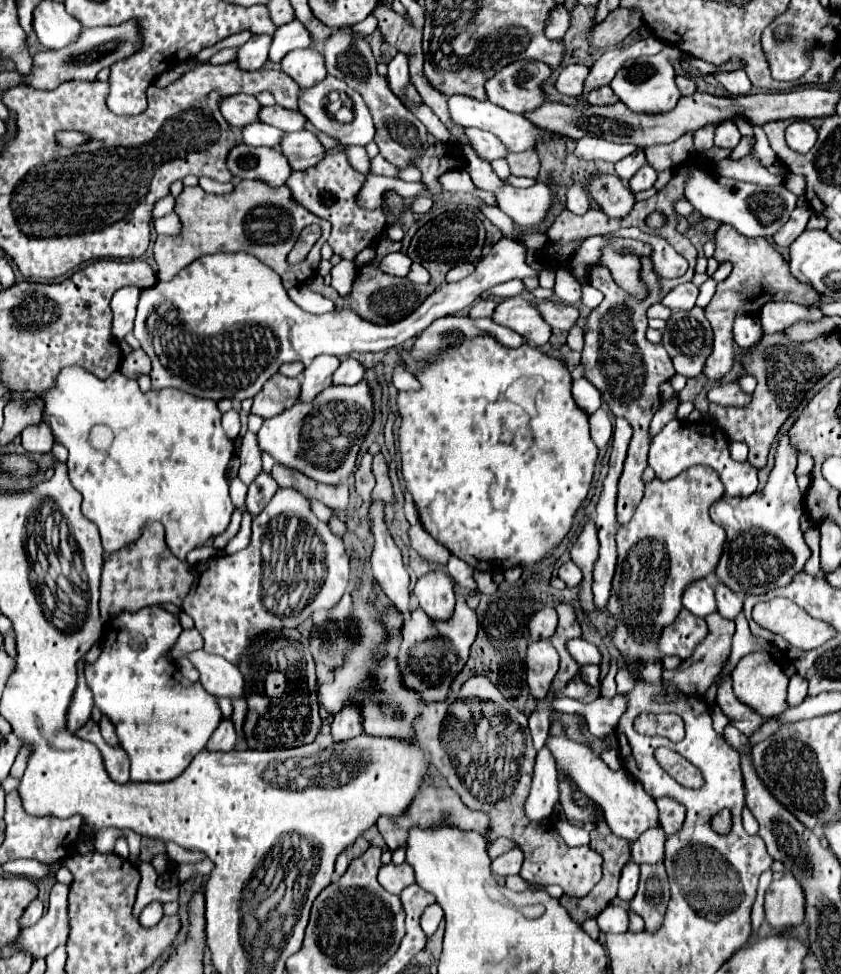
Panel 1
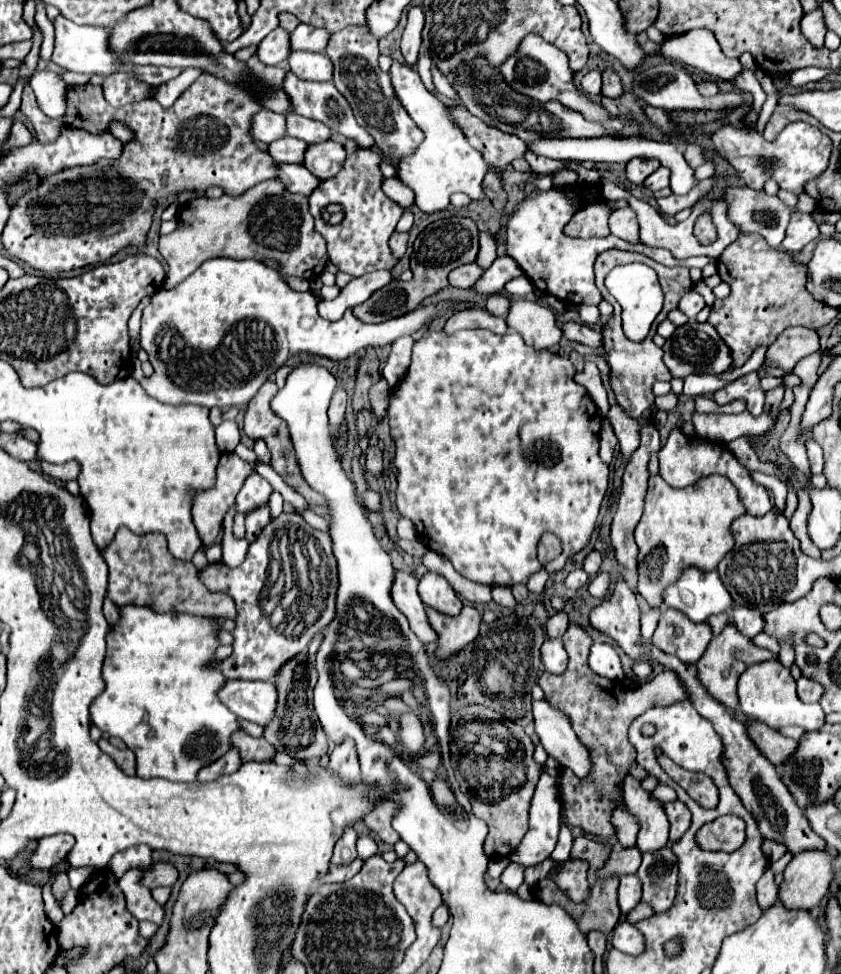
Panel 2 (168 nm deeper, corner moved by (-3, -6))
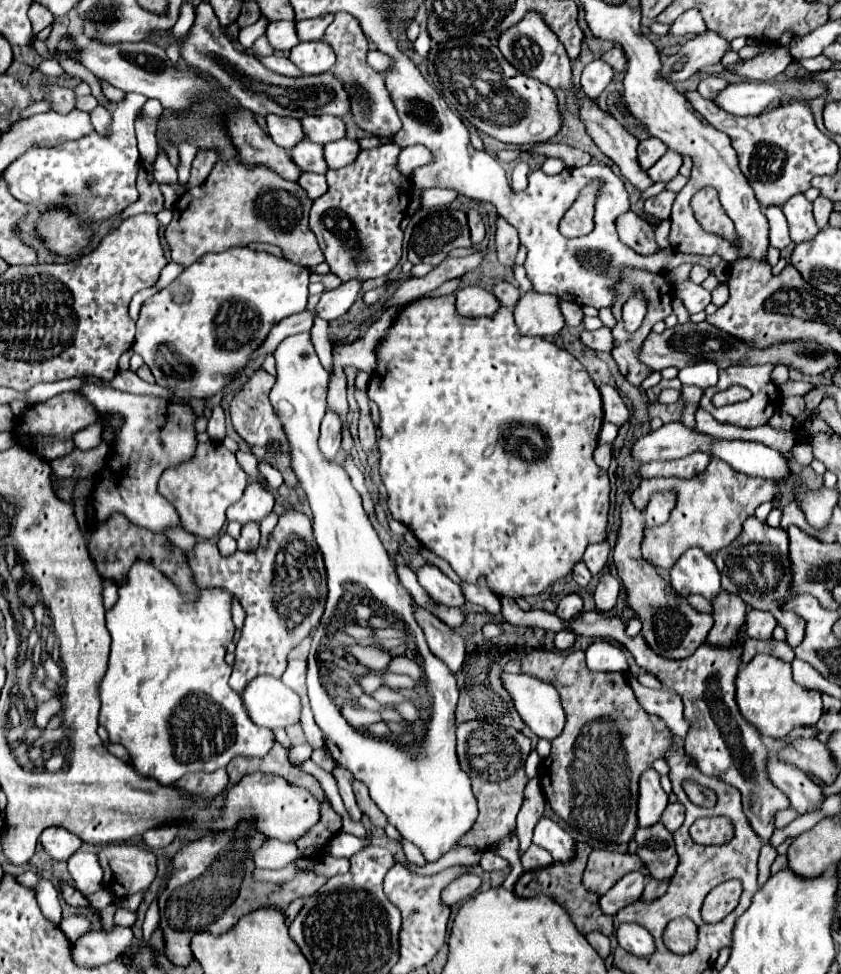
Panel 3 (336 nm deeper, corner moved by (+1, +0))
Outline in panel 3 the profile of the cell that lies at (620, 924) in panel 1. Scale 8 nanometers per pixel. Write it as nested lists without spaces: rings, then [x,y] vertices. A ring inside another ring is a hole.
[[[620,923],[614,935],[618,945],[636,957],[648,957],[654,953],[652,935],[638,923]]]

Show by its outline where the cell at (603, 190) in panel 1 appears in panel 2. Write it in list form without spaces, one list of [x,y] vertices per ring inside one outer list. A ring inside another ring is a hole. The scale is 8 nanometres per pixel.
[[[620,207],[610,215],[610,233],[632,245],[642,243],[638,229],[640,227],[638,227],[636,213],[630,207]]]

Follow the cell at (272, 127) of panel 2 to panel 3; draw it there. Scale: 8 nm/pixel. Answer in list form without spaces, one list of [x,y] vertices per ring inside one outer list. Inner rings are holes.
[[[268,115],[266,117],[266,125],[268,125],[268,133],[274,139],[276,145],[290,149],[294,147],[300,139],[304,139],[300,121],[292,119],[292,117],[276,117],[276,115]]]

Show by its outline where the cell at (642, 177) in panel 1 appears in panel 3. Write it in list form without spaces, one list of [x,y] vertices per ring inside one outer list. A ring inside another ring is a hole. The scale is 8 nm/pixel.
[[[668,151],[664,157],[660,157],[656,161],[656,165],[652,165],[646,173],[648,177],[656,183],[656,181],[664,181],[668,183],[670,179],[674,179],[678,175],[678,169],[682,165],[682,155],[676,151]]]

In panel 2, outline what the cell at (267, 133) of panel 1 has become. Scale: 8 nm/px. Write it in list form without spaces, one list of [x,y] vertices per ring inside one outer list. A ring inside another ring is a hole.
[[[284,137],[278,139],[276,143],[268,145],[268,153],[278,161],[278,163],[304,163],[304,153],[306,153],[308,143],[294,139],[294,137]]]

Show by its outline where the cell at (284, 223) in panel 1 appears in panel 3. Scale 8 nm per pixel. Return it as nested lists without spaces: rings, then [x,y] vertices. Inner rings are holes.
[[[236,157],[220,159],[204,185],[192,187],[178,197],[172,207],[174,217],[164,229],[164,237],[172,261],[182,267],[192,265],[206,253],[222,253],[260,241],[278,245],[288,261],[310,269],[324,261],[316,235],[308,227],[310,207],[312,201],[298,183],[286,181],[264,167],[244,167]]]

